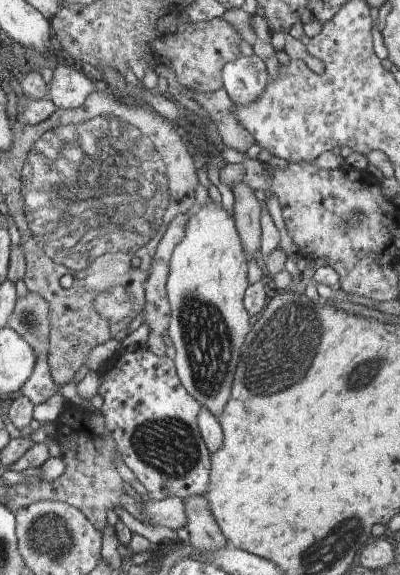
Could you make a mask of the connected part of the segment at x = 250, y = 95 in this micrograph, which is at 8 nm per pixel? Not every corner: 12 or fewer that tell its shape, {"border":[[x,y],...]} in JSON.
{"border":[[256,55],[224,65],[222,88],[237,109],[255,103],[268,79]]}

